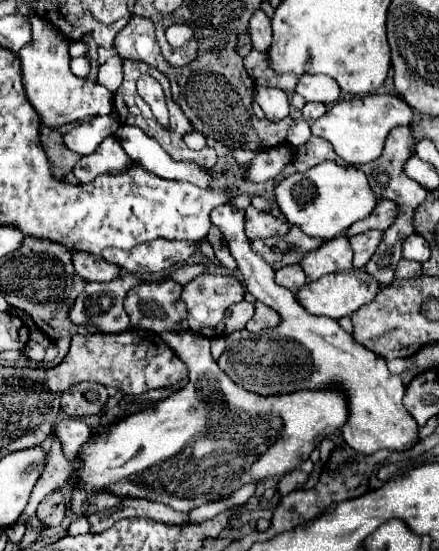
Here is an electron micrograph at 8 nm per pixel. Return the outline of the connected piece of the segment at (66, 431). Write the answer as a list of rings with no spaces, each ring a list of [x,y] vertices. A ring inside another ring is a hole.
[[[66,417],[56,425],[56,435],[64,445],[64,455],[70,461],[76,461],[76,457],[80,457],[82,447],[90,441],[92,429],[84,421],[76,421],[74,417]]]

